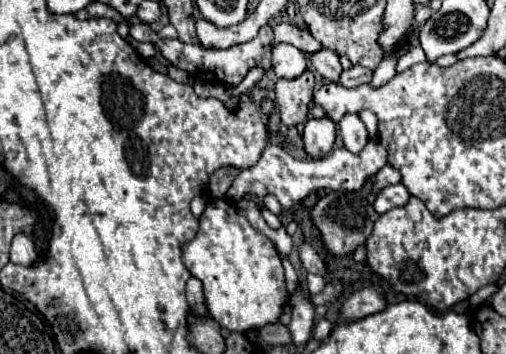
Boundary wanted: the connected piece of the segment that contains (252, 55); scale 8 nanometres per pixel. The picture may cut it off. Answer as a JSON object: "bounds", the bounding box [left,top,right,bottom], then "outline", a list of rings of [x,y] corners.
{"bounds":[159,26,273,86],"outline":[[[263,26],[259,30],[259,34],[251,40],[251,42],[245,42],[245,44],[237,44],[233,48],[227,48],[227,50],[205,50],[201,48],[199,44],[185,44],[177,38],[171,38],[171,40],[161,40],[159,42],[159,50],[161,54],[177,68],[193,74],[195,78],[199,80],[209,80],[209,82],[227,82],[227,84],[233,84],[237,86],[245,76],[247,72],[253,68],[253,66],[263,66],[265,70],[271,68],[271,40],[273,40],[273,30],[271,26]]]}

